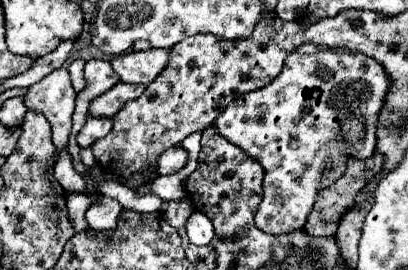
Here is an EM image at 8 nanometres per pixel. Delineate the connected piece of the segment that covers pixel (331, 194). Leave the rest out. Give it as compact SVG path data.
M375 154L367 160L347 160L345 174L329 188L319 192L319 198L313 206L313 212L307 218L305 232L311 236L337 236L337 216L353 204L353 196L361 190L367 180L371 180L377 172L381 172L383 156Z

